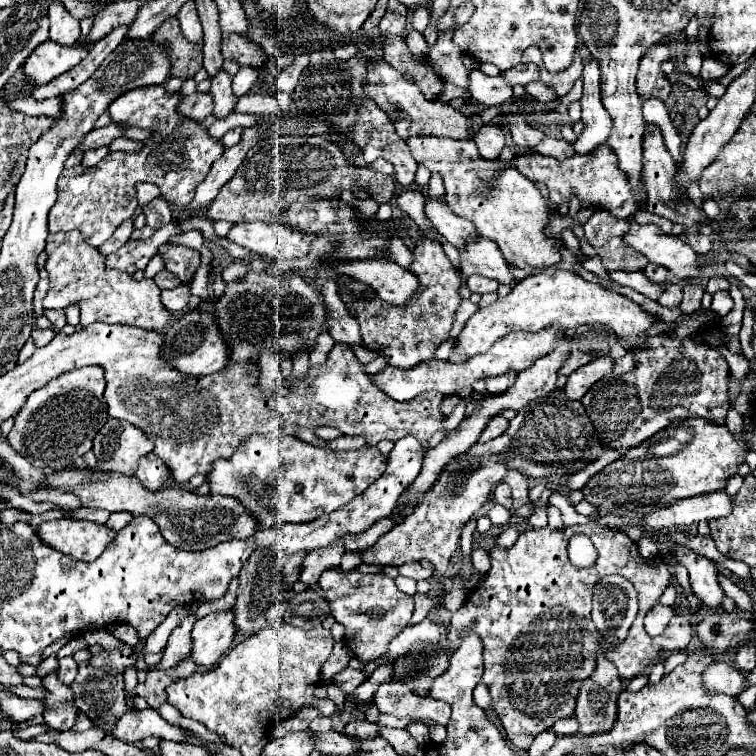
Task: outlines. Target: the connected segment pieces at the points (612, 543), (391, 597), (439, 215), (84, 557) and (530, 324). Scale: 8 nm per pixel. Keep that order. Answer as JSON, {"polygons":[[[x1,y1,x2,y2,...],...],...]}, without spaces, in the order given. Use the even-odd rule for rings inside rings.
{"polygons":[[[591,523,559,527,559,529,551,529,547,525,543,529,525,531,519,535,519,539,513,547,491,551,491,569,487,571,487,575,481,577,475,591,471,591,467,595,467,601,463,603,463,607,457,613,453,613,451,623,447,627,447,641,451,645,459,645,463,639,461,635,465,631,477,633,479,639,483,641,485,673,483,673,481,681,489,687,491,707,493,707,495,715,499,717,499,721,507,733,507,739,513,743,513,747,529,749,533,739,541,731,551,729,551,725,557,719,567,719,567,717,575,715,579,687,587,677,593,675,595,653,601,649,599,633,595,631,595,625,591,621,591,591,593,591,595,583,609,573,627,577,635,585,637,595,639,595,637,621,629,629,627,639,623,643,609,645,609,651,607,651,609,661,619,669,619,677,625,683,625,681,645,673,651,667,651,663,667,661,667,657,673,651,687,649,687,645,693,639,693,623,691,621,695,621,695,619,675,617,675,619,671,619,671,623,659,637,649,637,645,633,643,617,653,605,659,603,659,597,663,595,665,587,671,585,671,581,673,581,673,573,671,573,671,565,661,557,655,557,651,561,643,559,637,549,637,543,631,541,625,531,619,533,619,531,611,531,611,529,599,529,599,525,591,525],[575,533,585,533,593,541,593,545,599,553,597,563,589,569,579,569,579,567,571,565,567,559,567,543,569,543,569,537,573,537]],[[329,569,329,573,323,573,319,579,319,587,331,605,331,615,345,627,345,645,365,665,385,655,393,637,411,621,413,599,399,591,387,575,363,575,359,571,341,575,339,569]],[[433,199,427,201,425,215,433,223,433,227,457,249,465,249,469,239,479,237,475,231,475,225,471,225,471,221,455,215,447,205,443,205,439,201,433,201]],[[71,517,45,521,37,527,37,533,47,545,79,561,93,561,99,557,105,545,117,535,117,531,107,525]],[[545,269,535,277,525,277,519,283,519,289,513,289,505,299,497,299,485,309,479,309,463,327,459,335,459,347,471,355,487,353,489,347,509,331,539,331,547,327,557,329,575,329,585,323,603,323,609,325,619,339,627,341,631,349,639,349,645,339,647,331,653,325,653,317,643,311,631,299,609,291,597,283,587,283,573,271,563,269]]]}

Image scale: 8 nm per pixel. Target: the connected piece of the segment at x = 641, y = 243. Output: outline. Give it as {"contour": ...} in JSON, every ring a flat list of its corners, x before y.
{"contour":[[629,219,629,231,621,239,625,245,645,255,651,263,671,269,679,279,699,277,695,251,679,237,665,235,659,225,641,225]]}

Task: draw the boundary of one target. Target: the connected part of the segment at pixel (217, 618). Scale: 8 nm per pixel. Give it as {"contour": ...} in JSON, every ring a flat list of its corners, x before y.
{"contour":[[221,611,201,617,193,627,193,659,195,663,209,667,215,665,235,641,235,611]]}

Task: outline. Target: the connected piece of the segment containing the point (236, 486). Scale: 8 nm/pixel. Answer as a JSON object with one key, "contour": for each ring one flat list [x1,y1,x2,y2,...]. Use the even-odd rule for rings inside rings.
{"contour":[[291,435,249,437,231,459,215,461,211,477,211,493,237,497,251,513,257,513,259,529,275,523,309,523,321,515,329,515,375,483,385,471,387,459,377,447,361,447,357,451,333,451,329,447,313,447]]}

